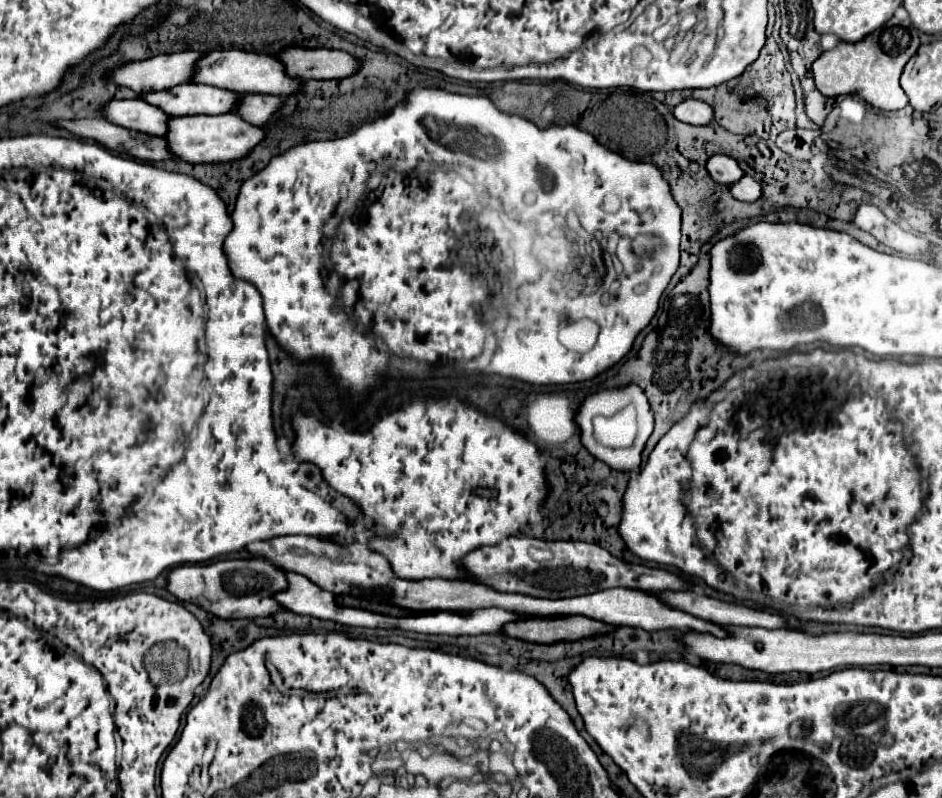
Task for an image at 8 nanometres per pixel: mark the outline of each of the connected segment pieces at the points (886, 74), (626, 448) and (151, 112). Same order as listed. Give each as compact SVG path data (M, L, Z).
M892 17L890 21L886 21L880 29L870 33L862 41L858 41L858 43L840 41L834 49L824 51L812 63L816 89L826 97L856 93L866 103L870 103L872 107L882 109L882 111L902 109L908 105L908 97L902 91L898 79L900 79L902 69L908 63L908 59L916 53L918 45L920 45L920 41L916 37L916 31L914 31L910 19L900 21L900 19Z
M630 385L630 387L620 387L620 389L604 389L586 397L586 401L582 403L576 415L576 423L580 423L584 447L596 459L604 461L616 471L628 473L630 477L638 473L640 453L646 445L646 439L650 437L654 429L650 405L640 387Z
M142 99L108 101L102 105L100 113L102 113L102 119L114 125L122 125L126 129L130 127L134 131L142 131L142 133L150 133L158 137L166 133L168 115L158 107L144 103Z

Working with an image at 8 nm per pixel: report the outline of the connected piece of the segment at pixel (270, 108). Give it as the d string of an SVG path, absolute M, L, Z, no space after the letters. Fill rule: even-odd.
M248 93L242 95L242 101L238 101L238 109L234 109L234 113L252 125L264 125L274 115L278 105L282 105L282 99L276 95Z

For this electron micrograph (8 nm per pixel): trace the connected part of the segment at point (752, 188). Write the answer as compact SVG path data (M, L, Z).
M744 175L742 181L736 181L734 185L728 187L730 193L738 199L738 201L748 201L748 203L754 203L762 191L760 191L760 183L756 183L750 175Z

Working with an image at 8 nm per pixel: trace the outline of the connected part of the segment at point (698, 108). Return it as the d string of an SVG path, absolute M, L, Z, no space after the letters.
M686 99L674 107L674 117L690 125L708 125L712 121L712 107L698 99Z

